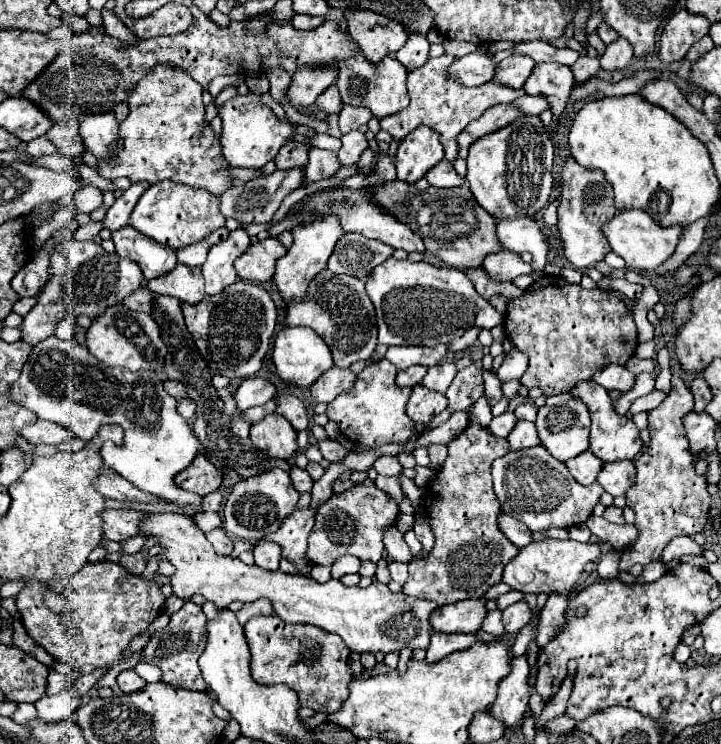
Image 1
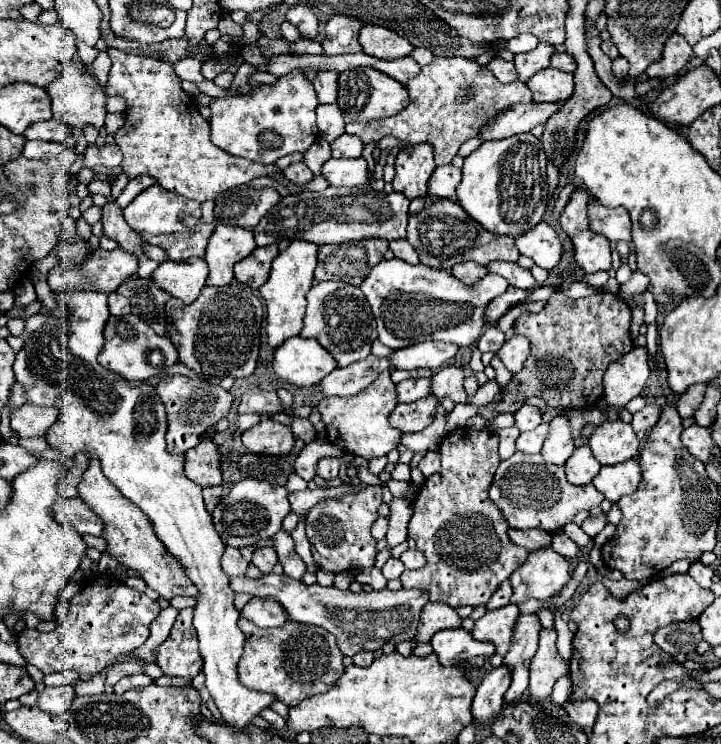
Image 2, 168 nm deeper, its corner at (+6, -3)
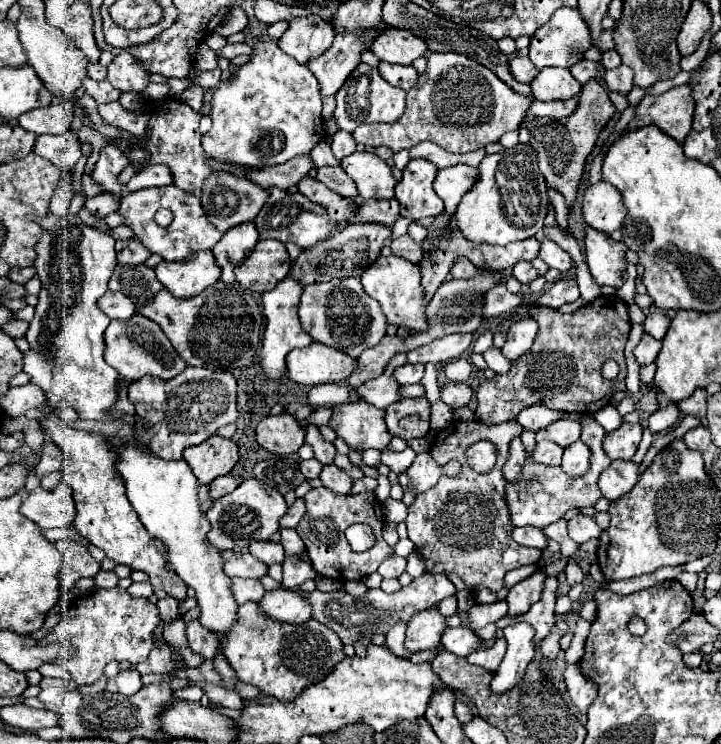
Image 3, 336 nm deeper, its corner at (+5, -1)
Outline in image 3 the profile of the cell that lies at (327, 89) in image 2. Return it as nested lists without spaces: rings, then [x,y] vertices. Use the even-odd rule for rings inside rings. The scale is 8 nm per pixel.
[[[372,31],[368,35],[366,43],[358,43],[358,37],[350,35],[350,33],[336,35],[332,47],[326,53],[322,53],[318,59],[310,59],[306,63],[306,67],[314,73],[314,77],[320,83],[322,97],[330,97],[340,91],[346,77],[360,63],[360,51],[370,49],[368,43],[374,41],[374,35],[378,35],[378,31]]]

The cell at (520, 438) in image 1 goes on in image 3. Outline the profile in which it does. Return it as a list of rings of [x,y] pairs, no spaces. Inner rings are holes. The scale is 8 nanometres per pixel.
[[[558,419],[550,423],[550,427],[536,433],[536,441],[544,441],[544,439],[550,439],[562,447],[568,447],[580,439],[580,423],[572,419]]]

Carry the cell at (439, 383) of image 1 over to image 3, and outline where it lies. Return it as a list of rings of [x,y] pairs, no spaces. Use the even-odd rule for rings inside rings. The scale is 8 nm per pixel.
[[[382,373],[376,379],[366,381],[360,389],[358,389],[360,399],[366,399],[368,403],[372,403],[374,407],[386,409],[392,403],[400,401],[400,383],[394,379],[394,375],[386,375]]]

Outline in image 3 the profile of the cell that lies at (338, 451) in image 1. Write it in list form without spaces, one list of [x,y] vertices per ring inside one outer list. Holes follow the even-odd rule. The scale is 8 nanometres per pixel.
[[[334,463],[324,465],[324,469],[320,473],[320,481],[326,489],[340,493],[340,495],[348,495],[350,487],[352,487],[352,479],[342,469],[338,469]]]

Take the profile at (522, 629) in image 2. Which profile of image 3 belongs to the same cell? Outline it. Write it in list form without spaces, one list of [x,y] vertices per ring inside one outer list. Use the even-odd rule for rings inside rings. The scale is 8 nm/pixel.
[[[548,577],[542,599],[538,603],[534,603],[526,613],[522,615],[514,615],[514,617],[504,617],[495,623],[499,629],[504,629],[514,623],[528,623],[534,627],[536,635],[534,635],[534,645],[538,645],[554,627],[556,621],[556,613],[554,613],[554,601],[556,601],[556,579]]]

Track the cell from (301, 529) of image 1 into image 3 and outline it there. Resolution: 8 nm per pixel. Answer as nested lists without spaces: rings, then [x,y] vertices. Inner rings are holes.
[[[286,555],[282,567],[284,567],[282,587],[286,587],[286,589],[294,589],[294,587],[302,585],[306,579],[314,579],[316,577],[316,571],[312,569],[312,565],[296,559],[294,555]]]

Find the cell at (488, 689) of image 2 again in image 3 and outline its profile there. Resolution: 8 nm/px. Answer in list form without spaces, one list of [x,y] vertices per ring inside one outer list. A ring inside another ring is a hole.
[[[516,623],[512,627],[506,627],[504,637],[508,641],[508,651],[490,681],[492,693],[504,693],[514,689],[524,679],[524,671],[534,659],[534,629],[530,625]]]

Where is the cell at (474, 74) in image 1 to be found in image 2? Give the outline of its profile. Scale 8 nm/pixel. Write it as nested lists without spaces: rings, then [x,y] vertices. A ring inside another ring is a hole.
[[[497,57],[497,59],[493,59],[493,61],[487,65],[487,69],[491,69],[493,75],[495,75],[501,83],[513,83],[513,81],[517,81],[517,69],[515,69],[515,65],[513,65],[511,61],[505,61],[505,59]]]

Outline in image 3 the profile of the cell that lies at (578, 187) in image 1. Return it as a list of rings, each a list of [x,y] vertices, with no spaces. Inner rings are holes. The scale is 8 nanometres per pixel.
[[[592,227],[584,231],[584,247],[586,247],[586,263],[590,273],[598,285],[622,285],[622,271],[626,263],[622,261],[628,247],[620,241],[614,241],[610,235],[604,235]]]

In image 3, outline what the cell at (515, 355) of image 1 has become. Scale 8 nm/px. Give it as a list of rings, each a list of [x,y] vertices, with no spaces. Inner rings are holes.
[[[526,317],[516,325],[512,325],[508,331],[508,339],[502,347],[502,355],[510,361],[520,359],[532,347],[536,331],[538,331],[538,323],[532,317]]]

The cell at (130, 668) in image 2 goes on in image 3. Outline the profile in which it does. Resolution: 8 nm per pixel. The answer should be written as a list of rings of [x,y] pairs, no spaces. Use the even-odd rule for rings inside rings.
[[[154,647],[144,663],[138,663],[138,673],[172,673],[174,663],[170,659],[170,647]]]

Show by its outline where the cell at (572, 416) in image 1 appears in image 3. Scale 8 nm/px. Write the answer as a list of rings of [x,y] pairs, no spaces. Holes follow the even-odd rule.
[[[540,441],[534,449],[534,461],[544,465],[560,465],[564,449],[552,441]]]

